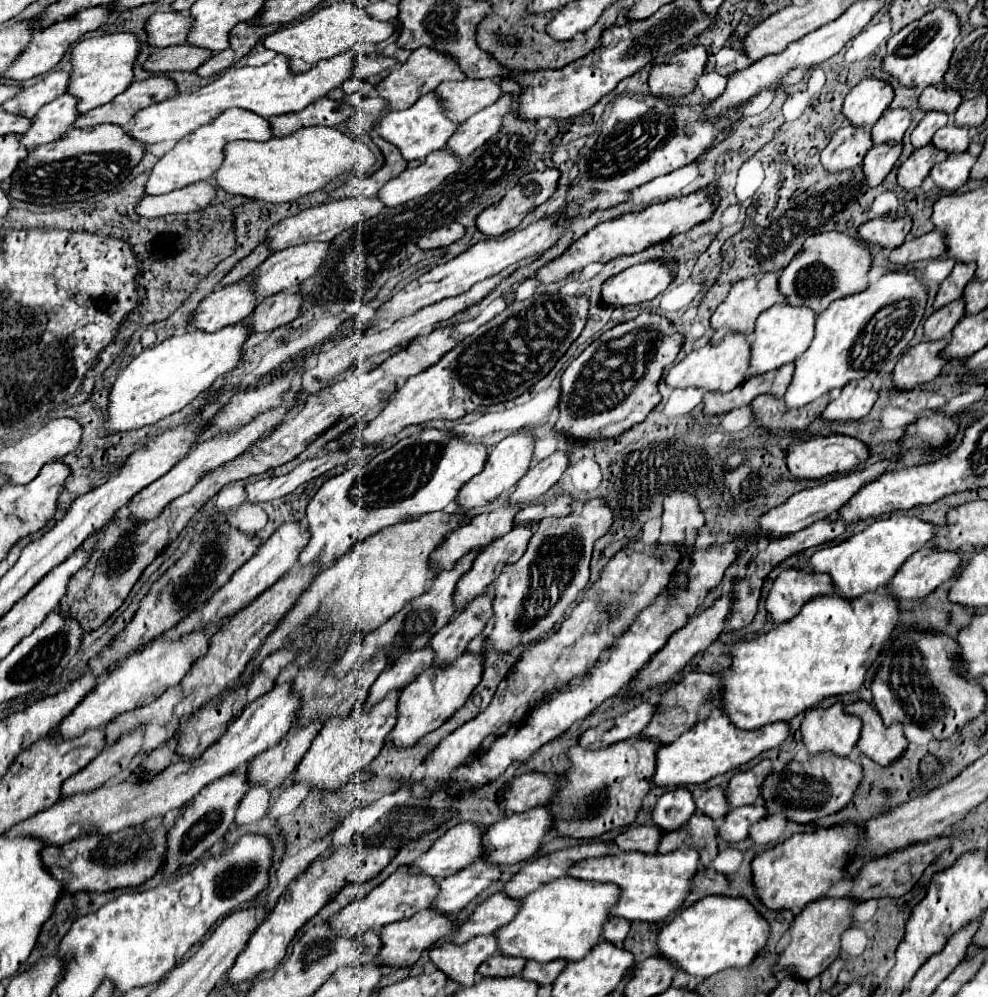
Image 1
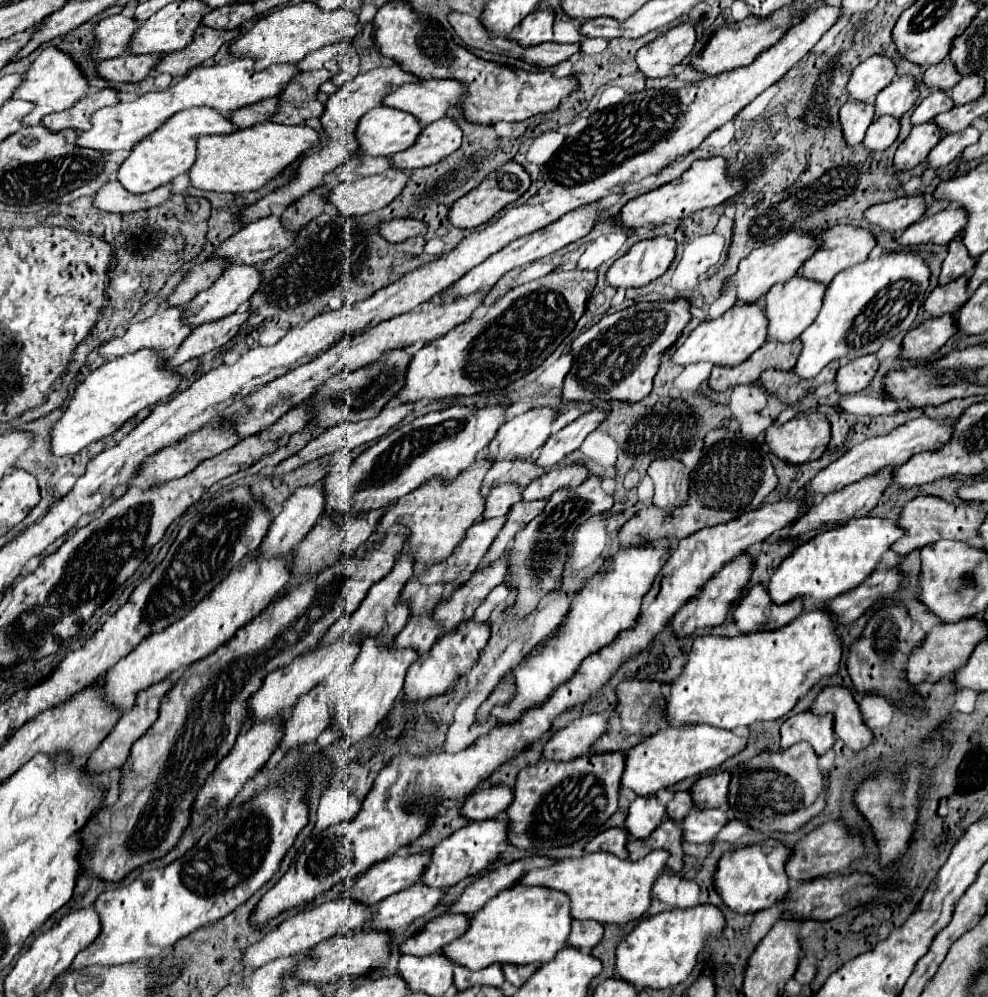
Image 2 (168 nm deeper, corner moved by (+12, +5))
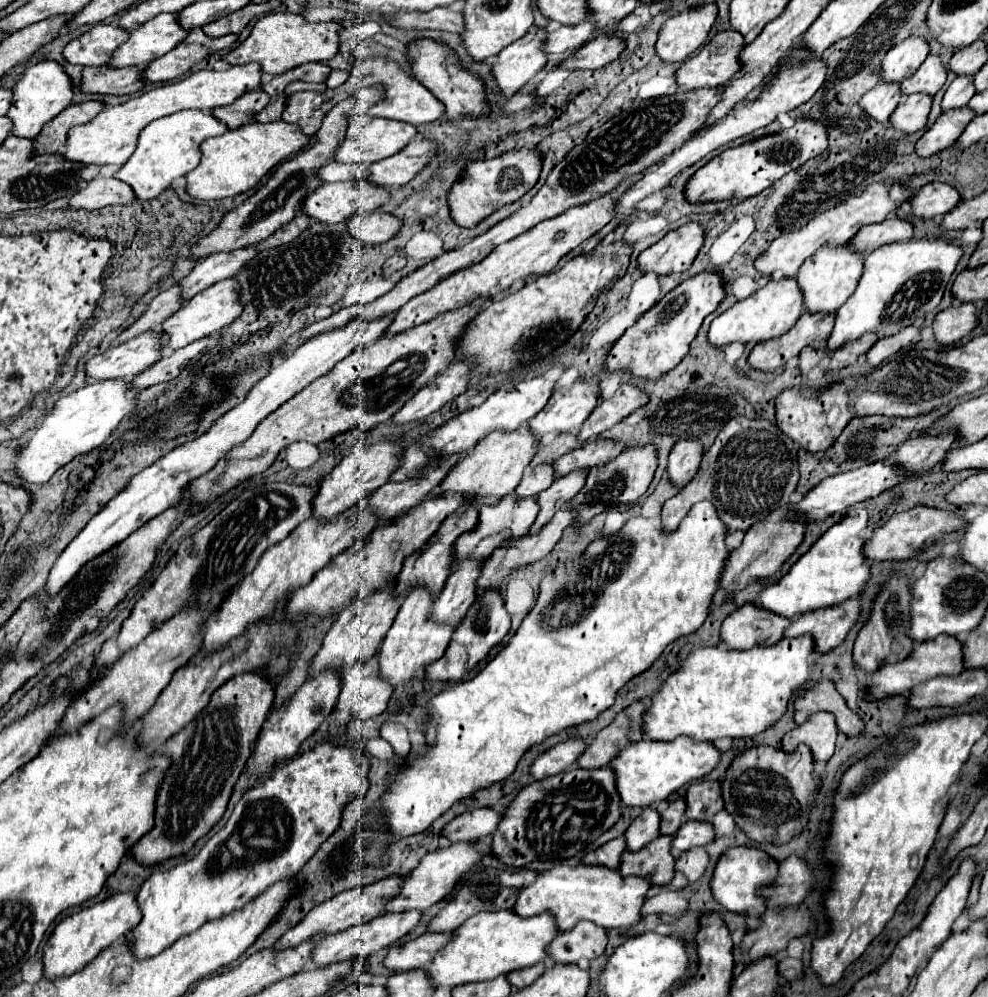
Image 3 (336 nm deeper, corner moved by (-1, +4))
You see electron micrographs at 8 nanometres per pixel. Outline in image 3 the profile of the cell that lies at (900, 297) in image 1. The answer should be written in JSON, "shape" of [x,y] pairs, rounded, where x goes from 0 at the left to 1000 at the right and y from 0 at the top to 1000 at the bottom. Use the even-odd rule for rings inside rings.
{"shape":[[[919,240],[879,254],[866,292],[846,312],[836,354],[842,356],[856,344],[870,340],[874,334],[887,334],[889,340],[897,340],[923,324],[931,326],[933,320],[953,302],[955,290],[972,258],[974,250],[953,240]]]}

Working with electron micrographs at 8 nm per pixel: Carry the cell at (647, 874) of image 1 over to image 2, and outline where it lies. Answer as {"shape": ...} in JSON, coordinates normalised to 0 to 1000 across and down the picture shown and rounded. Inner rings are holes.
{"shape":[[[663,853],[653,861],[639,865],[616,855],[592,857],[586,861],[564,863],[554,871],[537,873],[527,883],[527,889],[552,889],[576,897],[580,923],[602,923],[608,927],[635,927],[645,923],[659,907],[659,889],[673,873],[677,855]]]}

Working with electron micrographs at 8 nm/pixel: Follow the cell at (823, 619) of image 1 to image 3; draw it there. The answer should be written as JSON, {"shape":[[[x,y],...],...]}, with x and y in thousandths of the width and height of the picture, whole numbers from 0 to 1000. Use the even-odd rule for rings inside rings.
{"shape":[[[812,637],[798,641],[794,639],[789,645],[779,649],[761,649],[755,653],[735,651],[735,649],[711,649],[694,659],[690,669],[676,679],[672,689],[662,697],[660,707],[652,717],[652,733],[658,741],[664,743],[680,743],[688,737],[698,739],[700,743],[725,743],[729,739],[761,739],[781,729],[789,719],[798,713],[798,703],[802,697],[812,691],[824,669],[826,661],[824,641],[822,637]]]}

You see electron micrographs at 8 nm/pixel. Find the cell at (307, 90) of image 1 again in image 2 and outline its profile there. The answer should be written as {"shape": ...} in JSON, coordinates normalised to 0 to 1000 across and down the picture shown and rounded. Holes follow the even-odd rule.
{"shape":[[[242,58],[234,64],[218,64],[218,66],[199,66],[191,74],[187,74],[179,84],[171,86],[169,90],[149,92],[135,102],[120,102],[110,108],[102,108],[92,116],[92,130],[82,132],[78,136],[78,146],[94,148],[98,152],[110,154],[116,150],[133,150],[143,138],[151,136],[159,126],[163,126],[175,114],[195,108],[195,106],[210,106],[222,110],[224,114],[232,114],[234,110],[252,106],[266,98],[280,96],[286,86],[301,74],[303,70],[297,64],[282,64],[272,66],[264,72],[256,70],[256,60]]]}

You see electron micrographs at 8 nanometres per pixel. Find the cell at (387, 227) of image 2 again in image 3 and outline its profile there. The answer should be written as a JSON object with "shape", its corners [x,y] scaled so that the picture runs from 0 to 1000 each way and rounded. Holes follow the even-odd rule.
{"shape":[[[379,212],[374,216],[358,216],[352,222],[354,234],[366,244],[391,244],[403,236],[407,222],[391,212]]]}

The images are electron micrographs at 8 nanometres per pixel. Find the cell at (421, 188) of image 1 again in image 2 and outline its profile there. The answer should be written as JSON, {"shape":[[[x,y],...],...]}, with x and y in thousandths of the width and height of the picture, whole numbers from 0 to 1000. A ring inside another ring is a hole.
{"shape":[[[394,169],[386,175],[365,179],[355,185],[341,185],[331,193],[331,203],[341,209],[345,217],[367,217],[398,203],[414,181],[412,173]]]}

